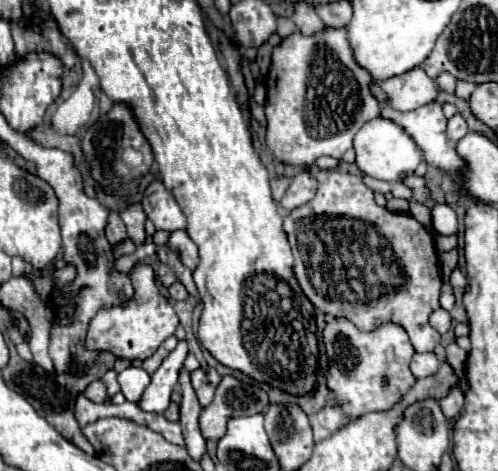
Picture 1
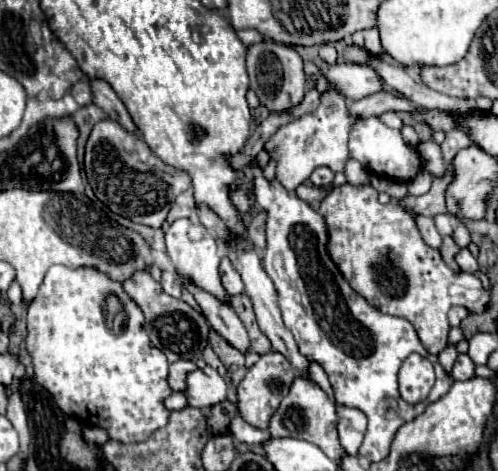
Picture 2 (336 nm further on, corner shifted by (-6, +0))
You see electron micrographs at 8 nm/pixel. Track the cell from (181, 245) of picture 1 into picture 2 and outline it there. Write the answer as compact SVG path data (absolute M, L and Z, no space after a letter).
M229 257L221 259L219 277L221 277L221 285L227 291L227 295L239 295L239 293L243 293L243 279L237 273L237 269L233 267L233 263L229 261Z

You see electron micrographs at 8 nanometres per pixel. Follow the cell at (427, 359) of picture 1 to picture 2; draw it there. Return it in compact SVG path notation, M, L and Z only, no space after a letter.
M461 353L461 355L457 357L457 361L453 363L451 379L459 379L459 381L471 379L471 377L473 377L473 369L475 369L475 363L469 359L467 353Z

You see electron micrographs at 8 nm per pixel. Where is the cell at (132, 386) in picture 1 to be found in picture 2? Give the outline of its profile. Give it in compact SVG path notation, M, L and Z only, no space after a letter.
M173 391L169 397L163 399L163 403L165 403L167 409L183 409L183 407L187 407L187 399L179 391Z

